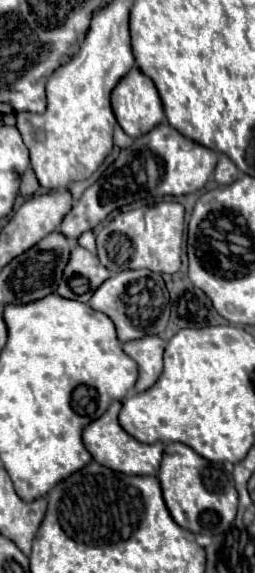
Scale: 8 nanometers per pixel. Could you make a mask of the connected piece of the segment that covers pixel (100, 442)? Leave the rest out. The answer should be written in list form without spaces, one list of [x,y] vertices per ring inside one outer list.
[[[114,401],[108,411],[92,421],[90,425],[84,427],[82,431],[82,441],[86,445],[86,449],[90,451],[92,459],[112,471],[118,473],[126,473],[126,475],[156,475],[158,467],[160,467],[160,459],[162,459],[162,451],[164,451],[164,443],[140,443],[136,441],[132,435],[128,435],[120,425],[118,425],[118,411],[122,407],[122,401]]]

